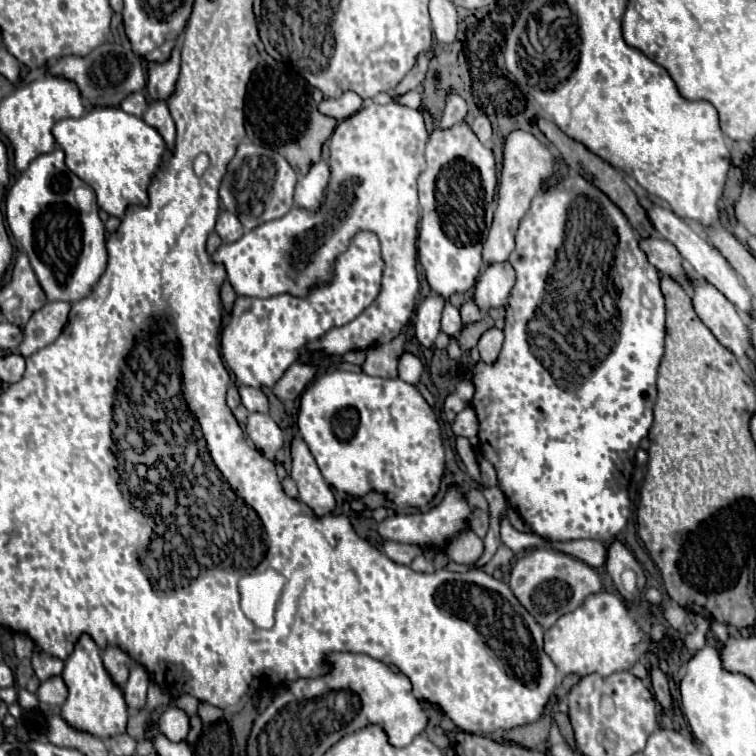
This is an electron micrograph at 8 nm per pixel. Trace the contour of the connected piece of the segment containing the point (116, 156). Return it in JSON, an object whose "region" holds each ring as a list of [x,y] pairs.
{"region":[[[95,107],[79,119],[57,121],[53,137],[65,151],[69,171],[93,187],[99,207],[109,215],[123,217],[129,205],[149,205],[147,187],[163,163],[165,141],[141,117],[129,115],[121,107]]]}

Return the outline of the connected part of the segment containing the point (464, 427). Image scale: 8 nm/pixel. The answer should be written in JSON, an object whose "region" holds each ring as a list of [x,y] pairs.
{"region":[[[465,407],[453,421],[453,433],[455,435],[463,435],[467,439],[475,437],[479,431],[479,425],[477,425],[477,415],[473,413],[471,407]]]}

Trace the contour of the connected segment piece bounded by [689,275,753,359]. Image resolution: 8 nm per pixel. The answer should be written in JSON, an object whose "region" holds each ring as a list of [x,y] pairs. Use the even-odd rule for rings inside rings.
{"region":[[[689,275],[695,287],[693,307],[699,319],[711,329],[721,345],[725,345],[737,359],[747,357],[753,349],[749,341],[749,327],[741,313],[719,293],[713,285],[695,275]]]}

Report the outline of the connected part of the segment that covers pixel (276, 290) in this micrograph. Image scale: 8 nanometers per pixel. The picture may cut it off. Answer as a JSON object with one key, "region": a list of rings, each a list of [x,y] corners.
{"region":[[[385,103],[385,105],[367,105],[357,111],[353,117],[345,119],[337,125],[331,135],[329,149],[329,165],[331,165],[331,181],[327,187],[327,201],[317,213],[307,213],[303,209],[291,209],[285,217],[277,221],[269,221],[259,225],[257,229],[247,231],[239,241],[221,245],[211,259],[215,263],[223,263],[227,269],[227,279],[233,285],[237,295],[247,297],[273,297],[281,293],[291,295],[307,295],[307,289],[319,281],[329,281],[333,277],[333,261],[339,253],[343,253],[349,245],[349,239],[357,231],[373,231],[379,235],[381,241],[381,255],[385,261],[383,269],[383,283],[377,299],[349,325],[331,329],[319,341],[309,343],[309,349],[327,353],[327,355],[343,355],[351,349],[367,349],[373,345],[389,343],[395,339],[409,317],[415,311],[415,297],[419,293],[417,281],[417,223],[419,223],[419,201],[417,201],[417,177],[425,169],[425,141],[427,141],[427,127],[423,115],[415,109],[409,109],[401,103]]]}

